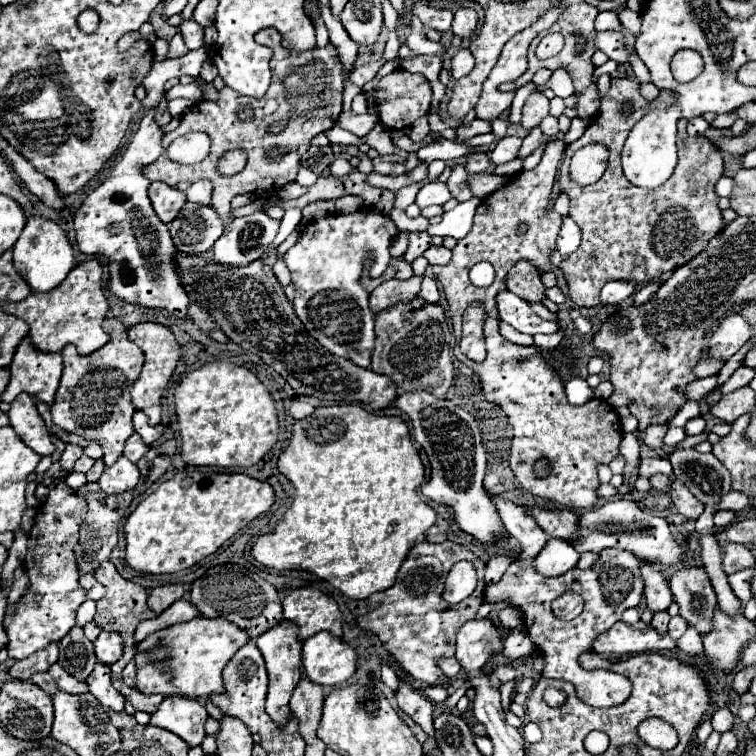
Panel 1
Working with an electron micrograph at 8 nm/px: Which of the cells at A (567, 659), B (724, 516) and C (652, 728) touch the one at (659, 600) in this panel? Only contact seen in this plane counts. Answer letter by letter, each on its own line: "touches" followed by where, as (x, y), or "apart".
A: touches (642, 582)
B: apart
C: apart

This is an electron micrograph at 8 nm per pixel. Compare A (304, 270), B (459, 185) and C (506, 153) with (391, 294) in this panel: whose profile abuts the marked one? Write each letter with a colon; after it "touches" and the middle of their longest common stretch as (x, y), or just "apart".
A: touches (369, 305)
B: apart
C: apart

